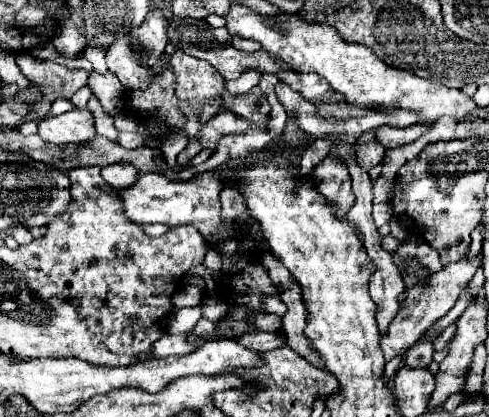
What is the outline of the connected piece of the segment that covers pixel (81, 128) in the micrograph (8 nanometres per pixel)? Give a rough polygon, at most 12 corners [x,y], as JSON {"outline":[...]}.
{"outline":[[89,108],[47,118],[39,124],[45,142],[85,144],[95,138]]}

